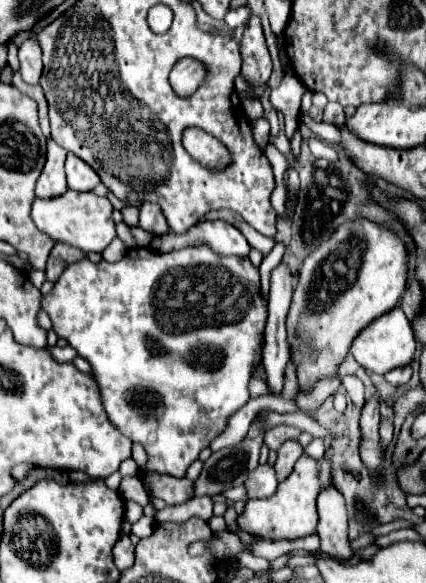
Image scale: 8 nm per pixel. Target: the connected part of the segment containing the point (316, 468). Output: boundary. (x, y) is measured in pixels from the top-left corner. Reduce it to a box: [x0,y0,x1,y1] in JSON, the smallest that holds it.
[237,454,331,540]

